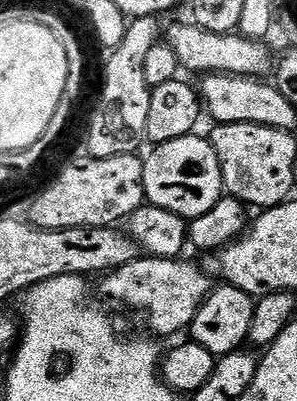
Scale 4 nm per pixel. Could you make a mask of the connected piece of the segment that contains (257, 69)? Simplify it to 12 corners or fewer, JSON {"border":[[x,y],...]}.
{"border":[[175,24],[165,40],[184,73],[263,78],[264,41]]}

